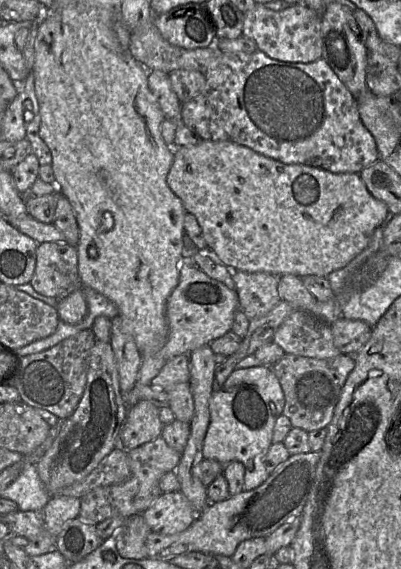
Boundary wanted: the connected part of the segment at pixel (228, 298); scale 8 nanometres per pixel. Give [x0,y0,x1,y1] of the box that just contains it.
[135,257,239,386]

